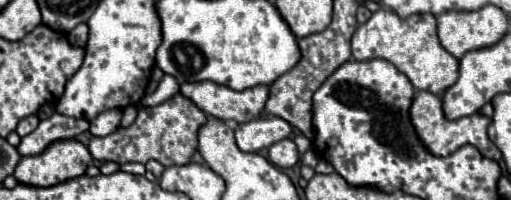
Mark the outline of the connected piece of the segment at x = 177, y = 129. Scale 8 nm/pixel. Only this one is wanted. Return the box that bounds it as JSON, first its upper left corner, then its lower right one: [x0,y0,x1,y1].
[89,93,207,167]

